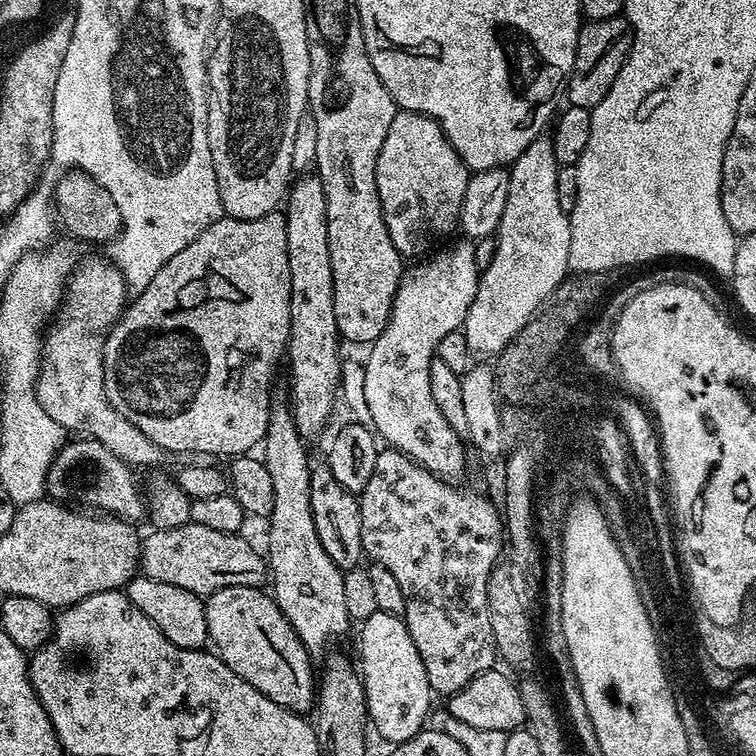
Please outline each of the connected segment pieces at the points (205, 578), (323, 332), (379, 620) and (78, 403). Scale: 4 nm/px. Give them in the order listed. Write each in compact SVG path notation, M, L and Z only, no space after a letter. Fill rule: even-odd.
M194 523L174 526L173 528L156 528L147 537L143 537L140 545L140 567L143 575L154 578L154 582L166 582L170 586L182 586L182 590L190 590L195 596L207 598L213 592L226 586L250 586L260 588L266 580L266 560L243 540L243 535L231 532L222 534L222 530L210 530L206 526Z
M304 174L286 193L286 258L290 258L290 334L286 345L288 396L301 436L316 436L328 424L342 388L342 337L334 318L334 270L330 266L330 234L326 194L319 175Z
M375 612L363 620L359 628L358 672L364 683L371 727L376 727L377 734L389 740L389 745L404 744L425 727L424 719L434 699L430 678L426 678L426 666L422 666L422 654L418 654L418 646L414 646L414 638L410 638L403 619L394 614Z
M107 258L88 260L78 268L71 269L60 307L46 328L40 377L36 379L36 397L42 410L46 410L46 414L50 414L54 422L61 424L69 433L83 434L85 437L102 442L102 446L106 446L110 454L122 458L124 464L133 466L141 464L144 468L156 468L166 459L164 449L150 442L150 438L146 438L146 434L142 434L138 426L122 418L122 414L118 414L118 410L110 406L104 393L104 337L116 325L129 300L129 286L124 280L124 275L116 269L111 260Z

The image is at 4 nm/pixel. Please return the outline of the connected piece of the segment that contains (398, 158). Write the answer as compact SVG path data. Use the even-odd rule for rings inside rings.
M397 111L378 154L376 185L386 230L401 257L423 257L437 247L436 239L457 227L469 170L450 146L442 126L421 112Z

